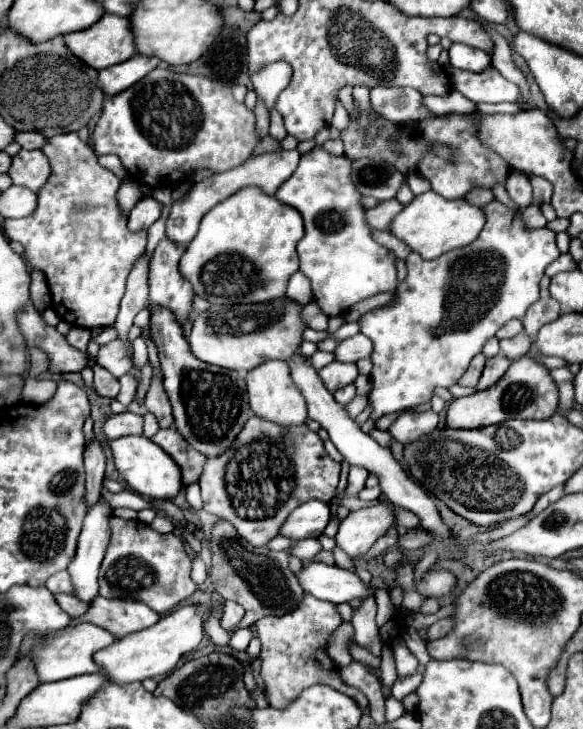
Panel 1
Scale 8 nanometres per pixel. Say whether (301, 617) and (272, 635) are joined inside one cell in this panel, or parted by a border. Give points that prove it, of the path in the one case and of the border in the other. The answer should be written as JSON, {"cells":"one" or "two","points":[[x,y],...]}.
{"cells":"one","points":[[286,625]]}

